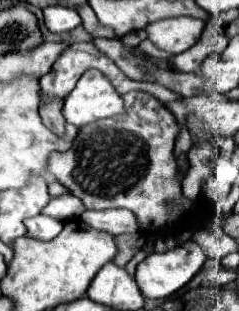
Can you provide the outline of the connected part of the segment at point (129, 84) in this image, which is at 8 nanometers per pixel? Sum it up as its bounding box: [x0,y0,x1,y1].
[39,41,183,103]

